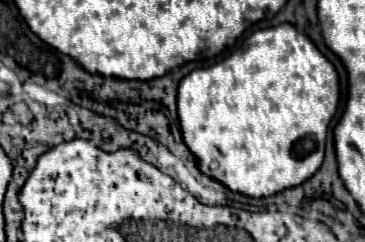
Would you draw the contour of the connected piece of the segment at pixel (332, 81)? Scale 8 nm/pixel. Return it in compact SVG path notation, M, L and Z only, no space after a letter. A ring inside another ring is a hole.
M281 24L277 28L267 28L267 30L257 30L253 32L231 56L205 66L205 68L197 68L191 74L187 74L181 84L179 84L179 92L177 92L177 110L179 110L179 122L181 122L181 132L183 132L183 140L189 146L189 150L197 156L199 160L199 168L203 174L219 180L221 184L225 184L229 190L241 192L245 196L251 198L263 198L263 196L271 196L277 194L285 188L293 188L303 184L307 178L311 178L317 168L323 162L325 156L325 140L327 140L327 130L329 124L337 112L339 106L339 96L341 96L341 86L339 86L339 74L337 68L319 52L319 48L313 44L313 40L303 34L297 32L297 28L293 24Z

